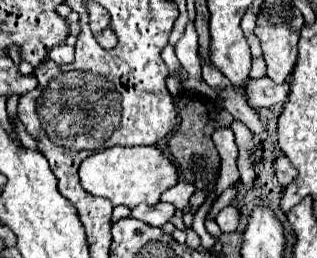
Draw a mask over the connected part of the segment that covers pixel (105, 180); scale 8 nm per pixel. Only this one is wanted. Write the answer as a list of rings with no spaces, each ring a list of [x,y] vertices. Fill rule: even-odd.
[[[131,146],[131,148],[107,148],[103,152],[87,156],[79,166],[81,186],[93,194],[111,200],[113,206],[129,206],[137,204],[157,204],[159,196],[177,184],[177,170],[173,168],[173,160],[159,152],[155,146]]]

